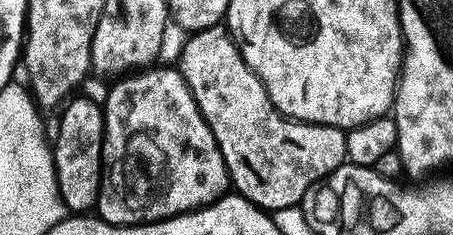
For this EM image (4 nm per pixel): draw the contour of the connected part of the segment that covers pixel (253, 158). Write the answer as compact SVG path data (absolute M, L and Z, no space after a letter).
M223 25L211 26L205 30L197 30L189 38L192 39L180 50L178 69L180 75L184 77L184 83L188 85L189 92L192 93L192 99L196 102L197 108L200 109L200 115L206 120L206 124L210 128L210 132L222 152L222 160L228 169L231 189L239 194L241 198L244 198L247 202L253 202L255 206L260 207L265 212L273 212L278 209L290 208L291 206L299 207L309 197L313 187L325 181L329 174L332 174L334 171L339 170L341 166L345 165L348 157L348 153L346 152L347 133L336 126L318 126L311 122L297 122L281 114L276 109L276 105L270 100L270 96L266 92L266 88L262 84L260 77L248 67L246 60L241 56L239 45L234 41L233 35L229 34Z

